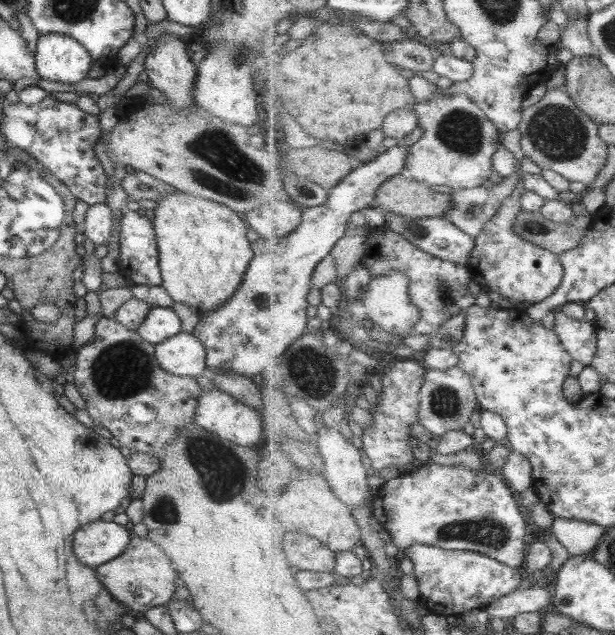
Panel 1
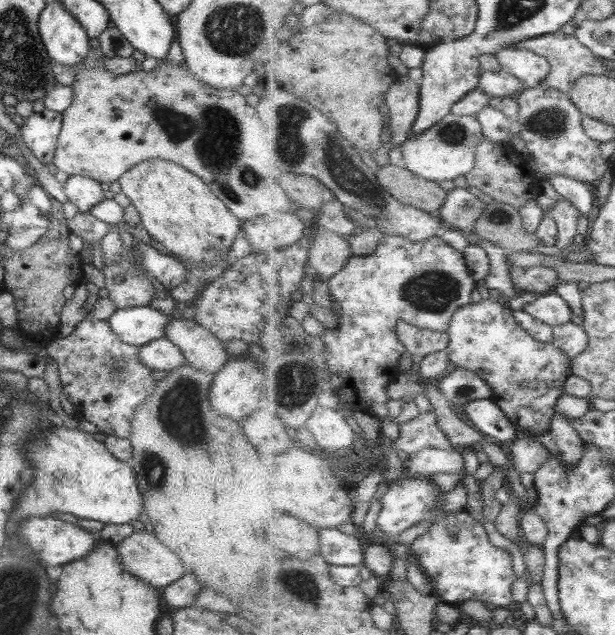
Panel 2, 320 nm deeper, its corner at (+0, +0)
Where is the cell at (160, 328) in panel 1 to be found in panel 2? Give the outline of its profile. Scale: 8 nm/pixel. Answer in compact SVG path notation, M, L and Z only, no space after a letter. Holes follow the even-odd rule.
M148 306L115 309L107 324L121 342L143 346L150 340L161 338L164 324L171 318Z

